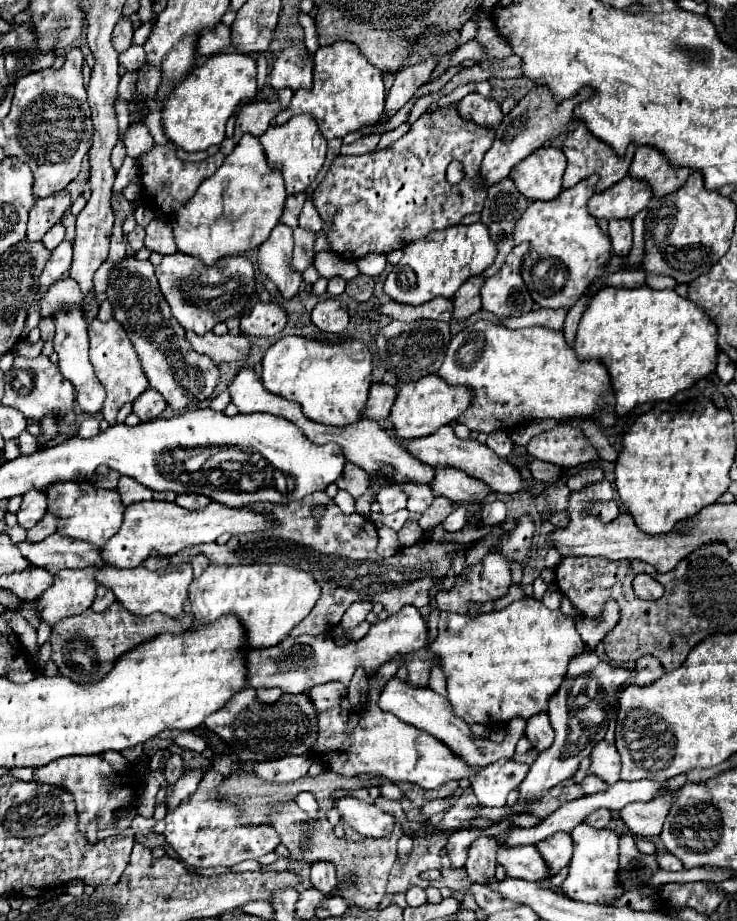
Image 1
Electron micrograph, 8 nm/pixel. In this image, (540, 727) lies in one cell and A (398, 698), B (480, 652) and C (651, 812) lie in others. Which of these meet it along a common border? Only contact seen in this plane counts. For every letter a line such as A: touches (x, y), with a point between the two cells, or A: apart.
A: touches (524, 729)
B: touches (535, 714)
C: apart

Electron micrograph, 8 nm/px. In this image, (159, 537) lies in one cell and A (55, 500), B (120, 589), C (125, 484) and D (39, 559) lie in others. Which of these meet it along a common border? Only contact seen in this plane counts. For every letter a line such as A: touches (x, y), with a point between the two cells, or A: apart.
A: touches (118, 529)
B: touches (122, 568)
C: touches (138, 501)
D: touches (101, 556)

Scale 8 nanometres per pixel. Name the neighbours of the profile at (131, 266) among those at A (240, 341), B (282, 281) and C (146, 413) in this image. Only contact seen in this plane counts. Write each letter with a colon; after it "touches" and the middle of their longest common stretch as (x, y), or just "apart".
A: touches (198, 351)
B: apart
C: touches (159, 393)

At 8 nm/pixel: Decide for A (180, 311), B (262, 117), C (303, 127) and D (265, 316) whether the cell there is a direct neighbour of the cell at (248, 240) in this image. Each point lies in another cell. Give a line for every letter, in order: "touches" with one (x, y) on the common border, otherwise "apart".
A: touches (225, 256)
B: touches (246, 133)
C: touches (273, 164)
D: apart

